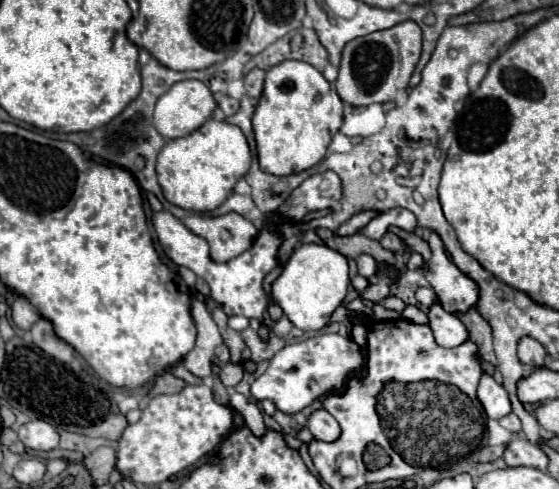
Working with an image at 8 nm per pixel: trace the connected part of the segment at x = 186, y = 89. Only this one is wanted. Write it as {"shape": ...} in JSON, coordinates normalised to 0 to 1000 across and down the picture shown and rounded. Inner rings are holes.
{"shape":[[[327,164],[327,168],[313,168],[313,176],[306,176],[281,204],[274,249],[277,249],[277,262],[284,266],[284,274],[295,286],[324,282],[324,278],[335,278],[345,266],[352,266],[363,249],[370,249],[377,241],[377,233],[381,233],[385,221],[388,221],[385,200],[381,200],[377,184],[363,168],[356,168],[356,164]]]}

